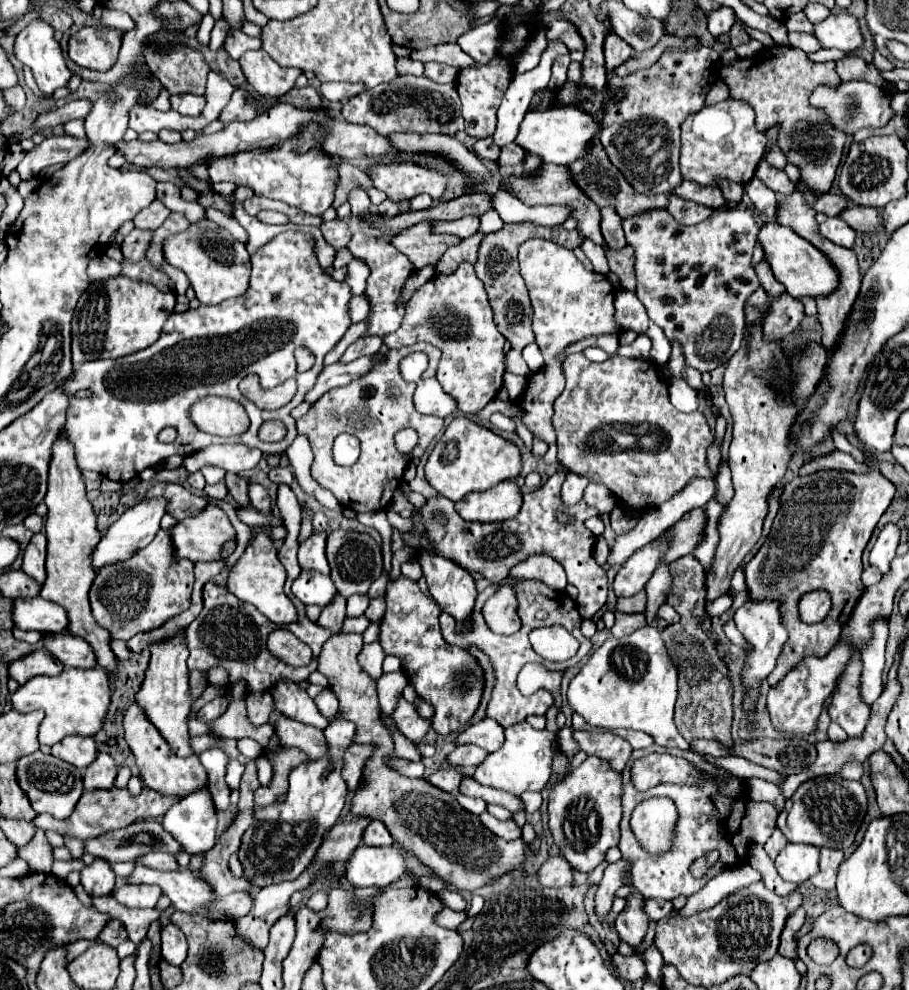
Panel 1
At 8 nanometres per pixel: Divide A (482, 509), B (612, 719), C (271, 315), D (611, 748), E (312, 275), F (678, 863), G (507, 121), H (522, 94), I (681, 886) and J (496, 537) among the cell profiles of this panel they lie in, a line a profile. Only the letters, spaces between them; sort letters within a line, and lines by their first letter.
A
B
C E
D
F I
G H
J

